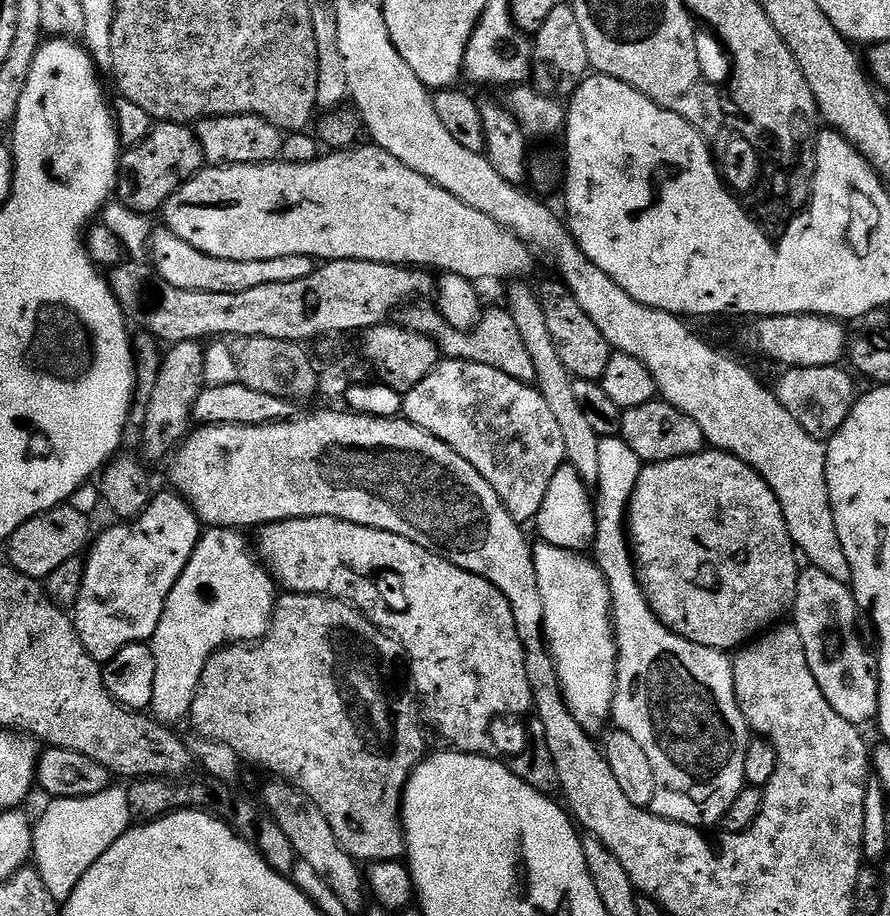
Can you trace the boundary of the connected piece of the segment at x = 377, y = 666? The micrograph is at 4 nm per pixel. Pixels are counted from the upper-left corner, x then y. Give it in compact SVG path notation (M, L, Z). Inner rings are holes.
M289 592L277 599L271 629L263 640L251 646L222 648L209 656L206 670L202 670L202 678L194 694L190 724L200 731L197 733L203 739L226 742L240 755L241 761L248 763L249 760L250 763L273 772L276 775L273 777L292 784L300 792L305 792L314 802L314 806L318 806L318 810L326 814L326 822L330 822L334 830L334 838L342 842L342 850L346 850L346 854L350 854L357 862L381 864L391 860L403 861L408 851L402 815L404 787L408 785L408 780L412 777L415 768L420 765L420 761L425 759L426 751L424 752L424 732L420 729L420 720L416 717L412 696L404 685L404 676L400 673L400 656L402 660L400 645L376 624L371 624L353 604L329 596Z

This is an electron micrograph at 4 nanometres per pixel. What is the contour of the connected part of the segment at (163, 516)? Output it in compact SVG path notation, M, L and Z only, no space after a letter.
M175 490L167 491L168 492L157 491L143 514L137 516L135 520L131 522L113 523L113 528L106 529L97 540L95 537L95 539L91 541L90 551L84 560L84 577L82 578L81 593L78 594L78 600L74 607L74 621L77 634L79 634L82 640L82 645L85 646L86 650L97 662L113 660L122 649L131 644L143 644L151 641L154 630L158 630L158 622L162 622L162 610L166 610L166 598L170 598L170 590L174 590L174 586L178 582L182 570L186 570L186 566L198 546L202 535L202 525L196 516L196 511L188 505L188 501L185 500L179 492Z

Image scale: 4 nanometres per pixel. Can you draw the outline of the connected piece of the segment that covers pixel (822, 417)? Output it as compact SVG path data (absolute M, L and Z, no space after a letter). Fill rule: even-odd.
M840 366L789 368L781 371L780 381L774 384L776 397L780 399L782 406L786 406L786 410L790 410L794 422L798 422L798 426L802 426L806 434L821 442L831 440L832 435L844 425L858 399L856 384L852 381L853 373L843 372L842 369Z

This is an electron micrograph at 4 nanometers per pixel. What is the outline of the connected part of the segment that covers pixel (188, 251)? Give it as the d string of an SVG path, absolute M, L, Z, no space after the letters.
M160 226L153 231L150 260L158 274L182 290L214 290L214 294L234 294L238 290L250 290L254 286L266 286L266 282L298 282L312 273L311 256L283 256L262 262L234 262L226 258L214 258L202 250L194 250L190 242L178 238L176 232Z

